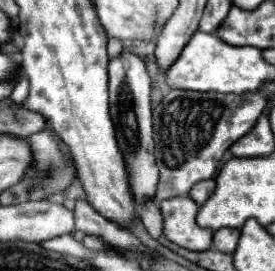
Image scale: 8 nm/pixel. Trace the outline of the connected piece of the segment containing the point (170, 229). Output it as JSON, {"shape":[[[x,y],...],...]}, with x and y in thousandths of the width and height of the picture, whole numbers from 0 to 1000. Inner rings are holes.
{"shape":[[[629,727],[578,749],[600,808],[600,875],[651,911],[745,926],[775,904],[775,852],[709,823],[724,756],[695,727]]]}

